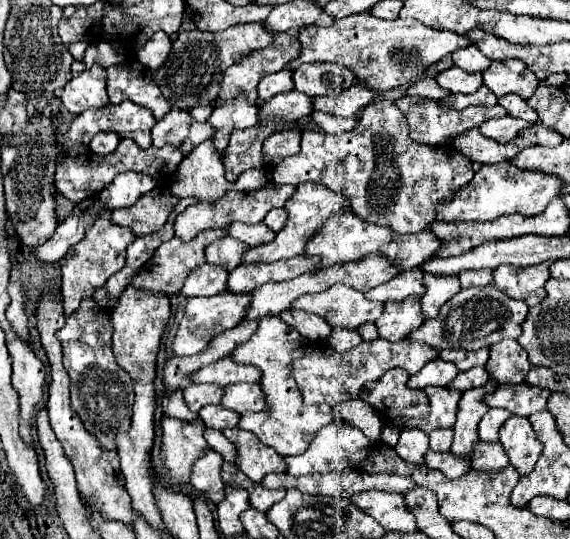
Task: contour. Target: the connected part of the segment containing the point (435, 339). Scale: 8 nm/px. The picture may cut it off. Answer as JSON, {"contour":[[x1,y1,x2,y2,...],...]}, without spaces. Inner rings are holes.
{"contour":[[493,284,485,288,467,288,455,294,447,306,441,308,437,318,425,320,419,330,415,330,409,338,417,342,427,342,437,350,445,348,463,348,463,350,479,350,485,346,493,346,503,338,519,338,521,324,527,318,527,304,501,294]]}

